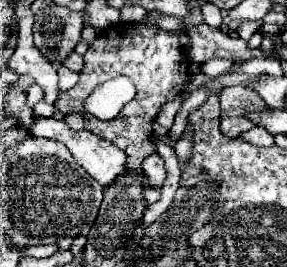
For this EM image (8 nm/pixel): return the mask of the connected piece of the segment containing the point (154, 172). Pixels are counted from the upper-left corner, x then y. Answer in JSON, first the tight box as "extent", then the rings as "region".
{"extent":[141,154,165,188],"region":[[[159,154],[147,156],[147,158],[143,160],[141,168],[143,168],[143,172],[147,174],[151,186],[157,186],[157,188],[163,186],[163,182],[165,182],[165,168],[163,168],[163,160],[161,160]]]}

